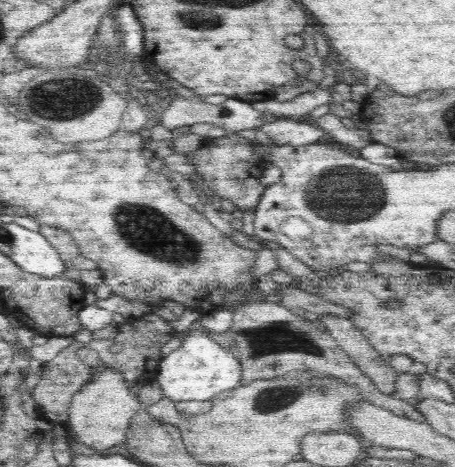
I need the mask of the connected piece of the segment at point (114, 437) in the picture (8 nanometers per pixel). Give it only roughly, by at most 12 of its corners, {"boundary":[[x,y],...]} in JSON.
{"boundary":[[94,350],[94,373],[72,396],[65,425],[102,451],[126,440],[145,409],[119,371]]}

